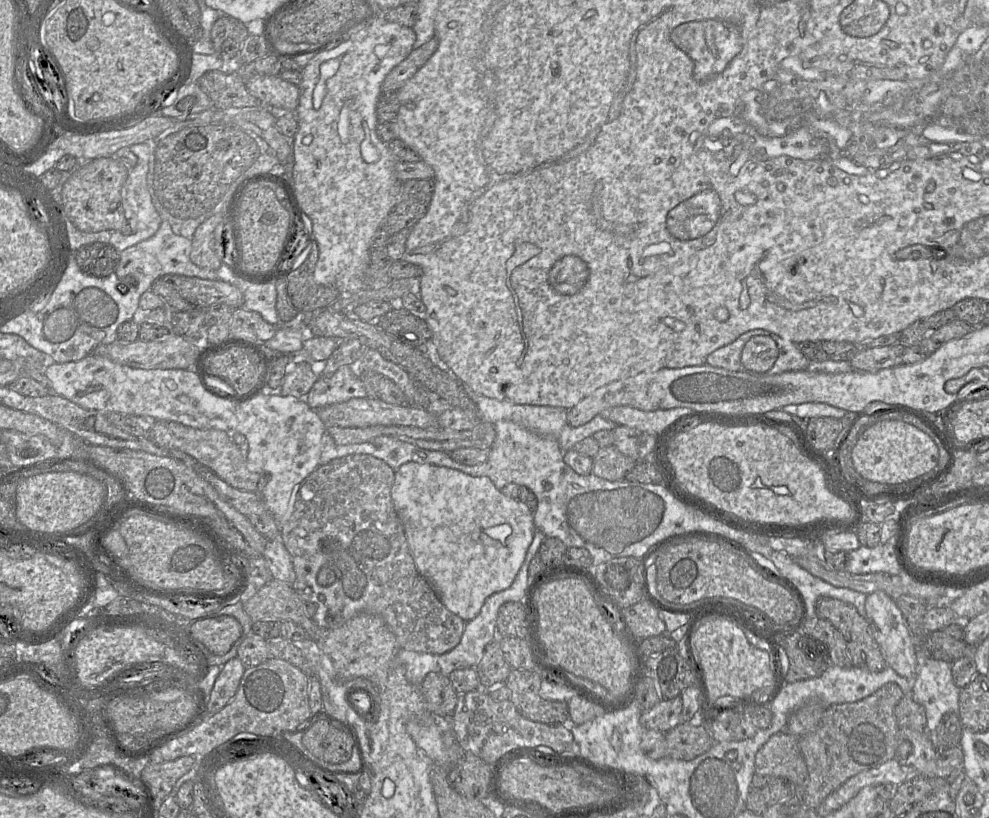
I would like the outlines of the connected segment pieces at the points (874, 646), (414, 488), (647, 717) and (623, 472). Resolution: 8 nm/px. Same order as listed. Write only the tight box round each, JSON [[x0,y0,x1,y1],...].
[[816,597,887,672],[391,462,536,622],[641,695,683,733],[592,446,636,481]]

